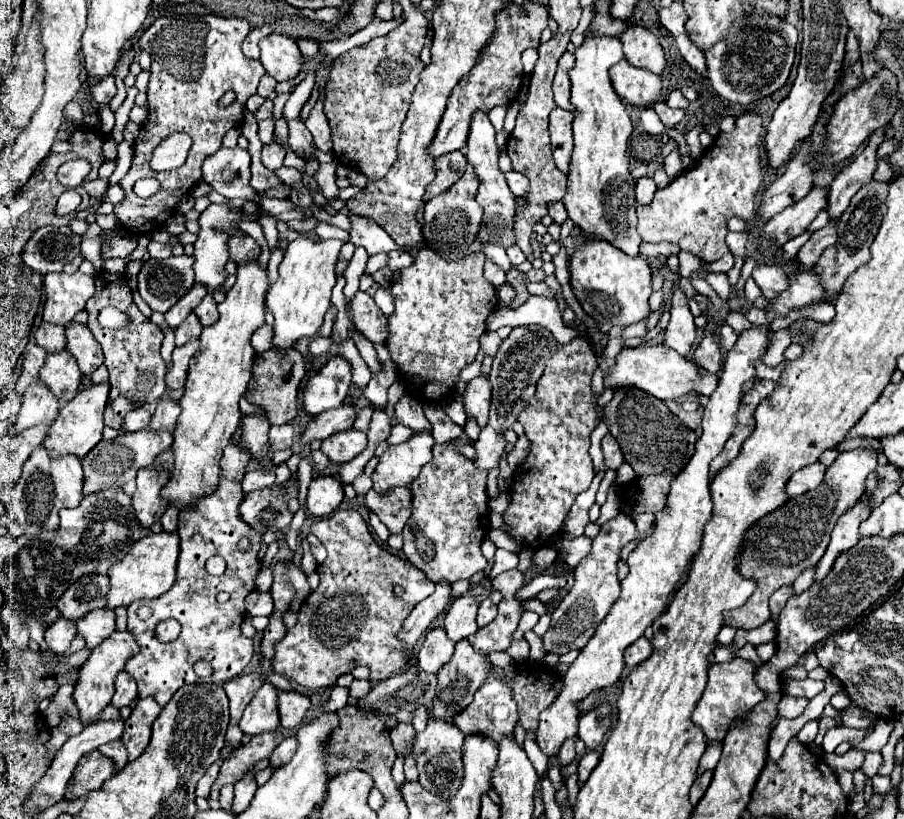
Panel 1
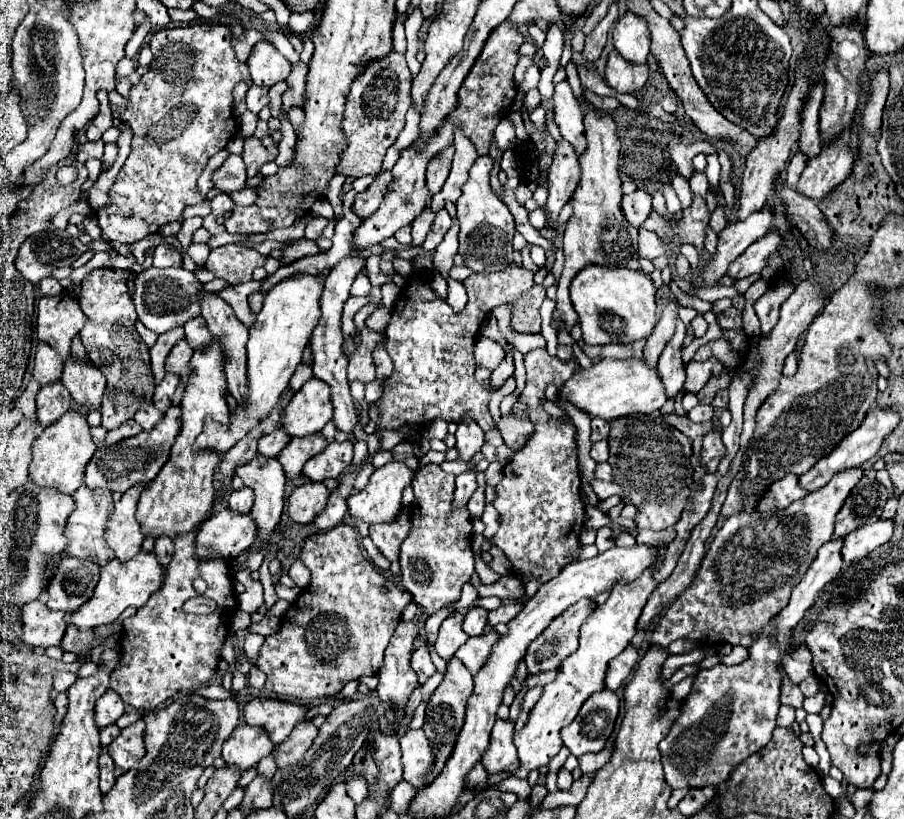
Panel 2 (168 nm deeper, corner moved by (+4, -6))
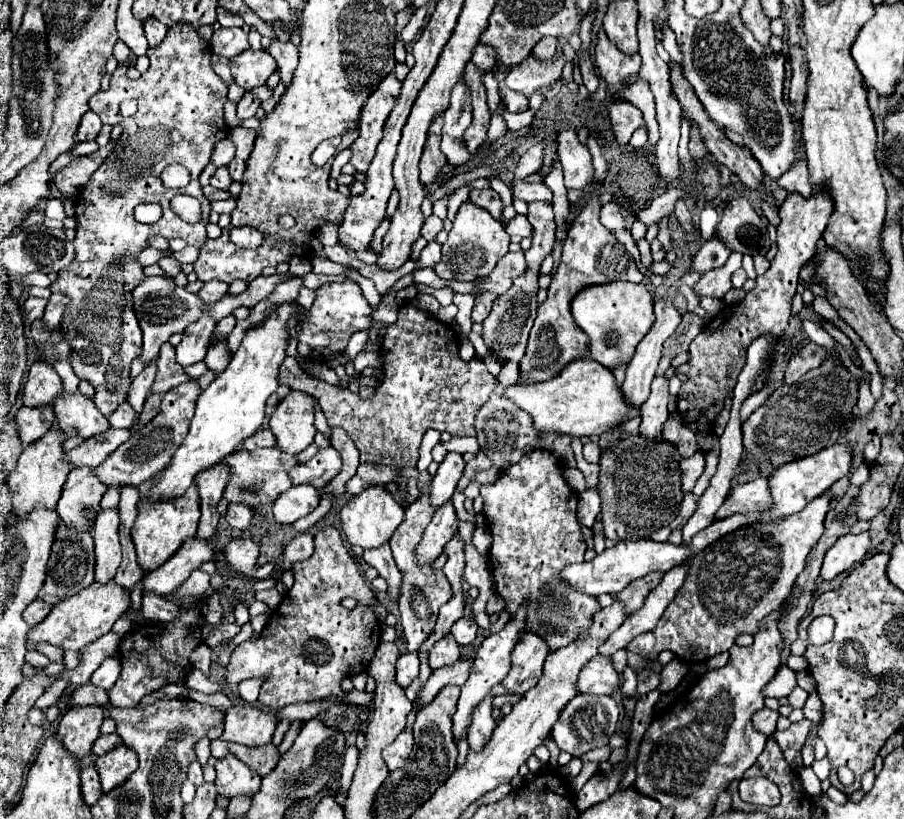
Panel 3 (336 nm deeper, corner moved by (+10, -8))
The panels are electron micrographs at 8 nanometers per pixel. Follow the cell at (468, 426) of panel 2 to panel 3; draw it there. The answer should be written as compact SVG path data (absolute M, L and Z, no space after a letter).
M449 452L443 464L439 464L439 470L431 482L431 494L429 494L429 504L433 508L439 508L447 500L451 500L455 486L463 476L463 468L465 468L465 460L457 452Z

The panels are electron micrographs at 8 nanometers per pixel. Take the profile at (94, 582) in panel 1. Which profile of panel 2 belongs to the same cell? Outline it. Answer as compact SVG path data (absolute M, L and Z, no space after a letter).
M65 556L55 570L53 580L49 582L47 608L61 610L65 614L79 610L79 606L91 598L97 582L99 582L97 564Z

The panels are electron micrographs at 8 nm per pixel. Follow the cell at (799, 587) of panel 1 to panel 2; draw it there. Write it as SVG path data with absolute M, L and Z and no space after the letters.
M791 652L785 654L783 666L785 666L785 670L787 670L787 674L789 674L789 678L791 678L793 684L801 684L811 674L811 670L813 670L811 664L799 664L799 662L795 662L791 658Z

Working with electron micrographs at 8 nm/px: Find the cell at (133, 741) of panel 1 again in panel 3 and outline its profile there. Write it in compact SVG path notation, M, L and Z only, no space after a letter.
M117 746L113 752L97 758L97 772L101 776L103 794L111 792L119 784L123 784L137 768L137 754L127 746Z

